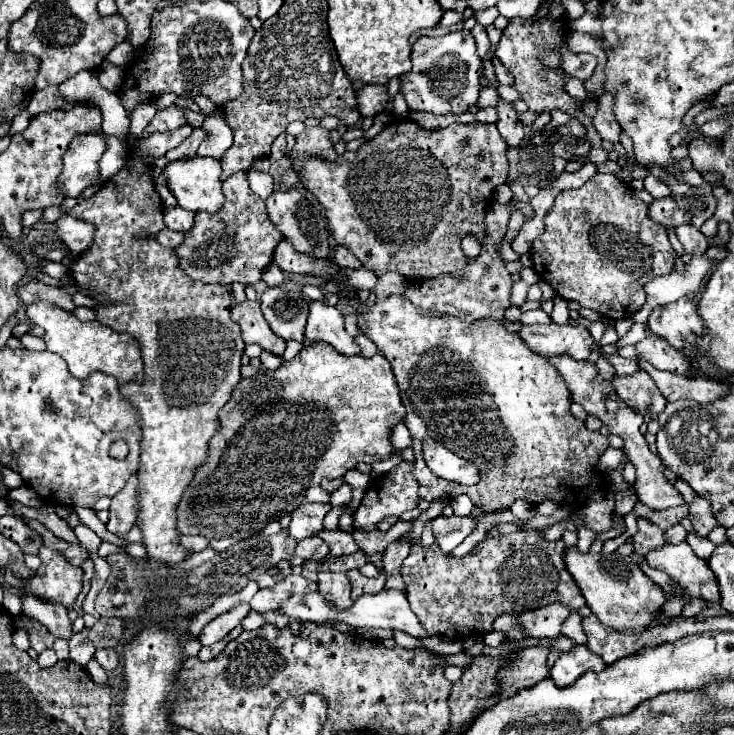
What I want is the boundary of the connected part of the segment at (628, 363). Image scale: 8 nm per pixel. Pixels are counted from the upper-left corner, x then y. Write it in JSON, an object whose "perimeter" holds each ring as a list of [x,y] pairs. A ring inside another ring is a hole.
{"perimeter":[[[599,345],[592,346],[592,352],[596,352],[604,358],[610,360],[610,364],[616,368],[616,376],[622,376],[622,374],[634,374],[638,370],[638,360],[630,360],[630,358],[622,358],[618,354],[608,355],[601,352],[601,347]]]}

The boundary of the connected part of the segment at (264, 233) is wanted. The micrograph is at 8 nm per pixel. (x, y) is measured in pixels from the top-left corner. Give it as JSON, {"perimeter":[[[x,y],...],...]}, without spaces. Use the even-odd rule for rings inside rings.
{"perimeter":[[[246,172],[230,176],[222,184],[222,192],[226,196],[222,208],[214,214],[196,212],[194,226],[184,234],[184,242],[174,248],[178,266],[192,280],[202,280],[206,284],[256,284],[264,268],[272,262],[274,248],[284,236],[270,224],[266,204],[250,190]]]}

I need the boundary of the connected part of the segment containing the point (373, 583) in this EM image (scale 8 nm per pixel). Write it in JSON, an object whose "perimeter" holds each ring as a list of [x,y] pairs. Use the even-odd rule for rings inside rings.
{"perimeter":[[[350,570],[346,576],[352,586],[352,600],[358,600],[362,594],[378,594],[378,590],[382,590],[384,582],[386,582],[384,576],[366,578],[358,570]]]}

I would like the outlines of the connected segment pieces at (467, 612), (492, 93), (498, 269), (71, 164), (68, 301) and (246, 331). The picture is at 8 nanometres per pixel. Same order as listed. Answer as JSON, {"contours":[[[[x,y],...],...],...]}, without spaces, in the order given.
{"contours":[[[[516,530],[506,536],[498,538],[486,538],[478,544],[478,554],[468,554],[464,558],[448,558],[436,544],[428,550],[420,546],[420,542],[414,542],[410,556],[402,564],[402,578],[404,578],[404,592],[408,596],[408,602],[418,616],[420,624],[430,636],[444,636],[450,640],[466,640],[476,638],[492,632],[492,622],[500,614],[522,614],[540,606],[548,606],[554,602],[564,604],[572,612],[586,606],[586,600],[576,586],[574,578],[566,570],[564,554],[566,546],[562,540],[548,542],[540,538],[538,530]]],[[[484,88],[480,92],[480,100],[478,100],[478,108],[488,108],[488,106],[496,106],[498,102],[498,92],[496,90],[490,90],[490,88]]],[[[492,204],[486,212],[486,238],[482,244],[482,254],[476,260],[470,260],[462,280],[454,280],[452,276],[438,276],[434,280],[410,282],[404,290],[404,296],[418,308],[432,310],[438,314],[456,316],[464,322],[474,322],[482,318],[502,320],[506,308],[510,306],[510,290],[512,290],[512,274],[504,268],[504,260],[496,252],[496,242],[504,238],[508,220],[512,212],[508,204]]],[[[84,134],[70,142],[64,154],[64,170],[60,174],[60,188],[68,198],[78,198],[82,190],[96,184],[100,178],[98,162],[104,152],[104,134]]],[[[30,280],[28,284],[20,286],[18,290],[20,298],[24,304],[34,304],[36,301],[52,302],[56,306],[62,306],[66,310],[74,310],[76,304],[72,302],[72,296],[68,292],[64,292],[62,288],[56,288],[56,286],[48,286],[48,284],[42,284],[38,280]]],[[[246,300],[244,304],[234,306],[232,308],[232,320],[242,328],[242,340],[246,344],[258,344],[266,352],[272,352],[276,356],[284,354],[286,342],[282,338],[274,336],[274,332],[270,330],[270,326],[266,324],[266,320],[262,316],[258,302]]]]}

